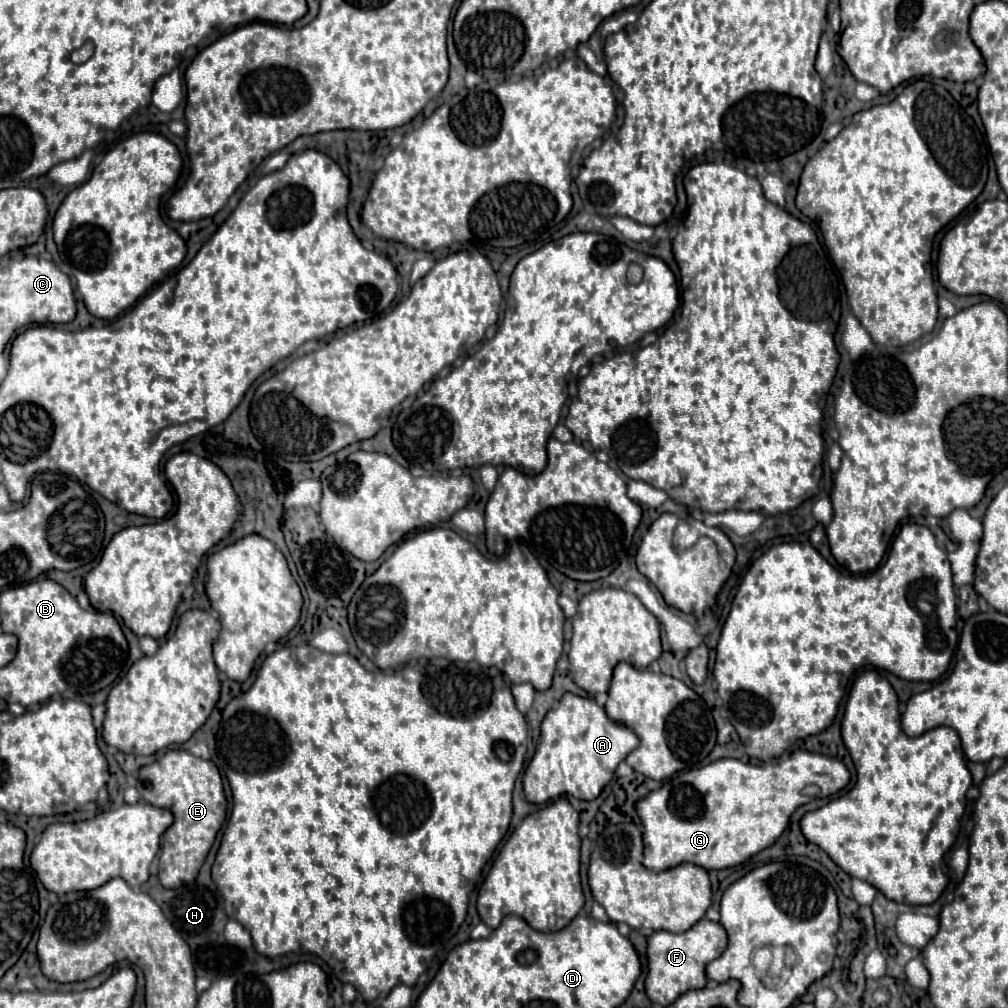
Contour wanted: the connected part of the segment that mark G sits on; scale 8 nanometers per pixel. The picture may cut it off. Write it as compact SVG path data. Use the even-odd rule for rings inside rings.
M806 750L764 766L722 758L700 770L680 772L636 804L644 826L644 866L652 872L664 872L684 862L706 870L734 868L772 846L796 808L814 798L832 796L848 782L850 772L840 760Z

